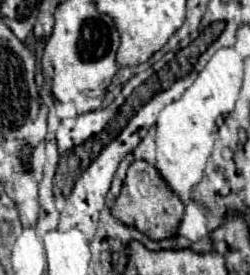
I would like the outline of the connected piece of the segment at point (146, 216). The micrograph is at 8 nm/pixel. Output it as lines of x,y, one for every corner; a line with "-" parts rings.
134,160
128,166
126,180
124,180
120,196
116,198
116,202
112,206
112,214
120,222
138,228
148,238
152,238
152,240
164,240
164,238
170,238
170,236
176,234
178,224
182,220
182,214
184,214
184,202
162,180
162,176
158,174
158,170
156,170
154,164
148,164
144,160

